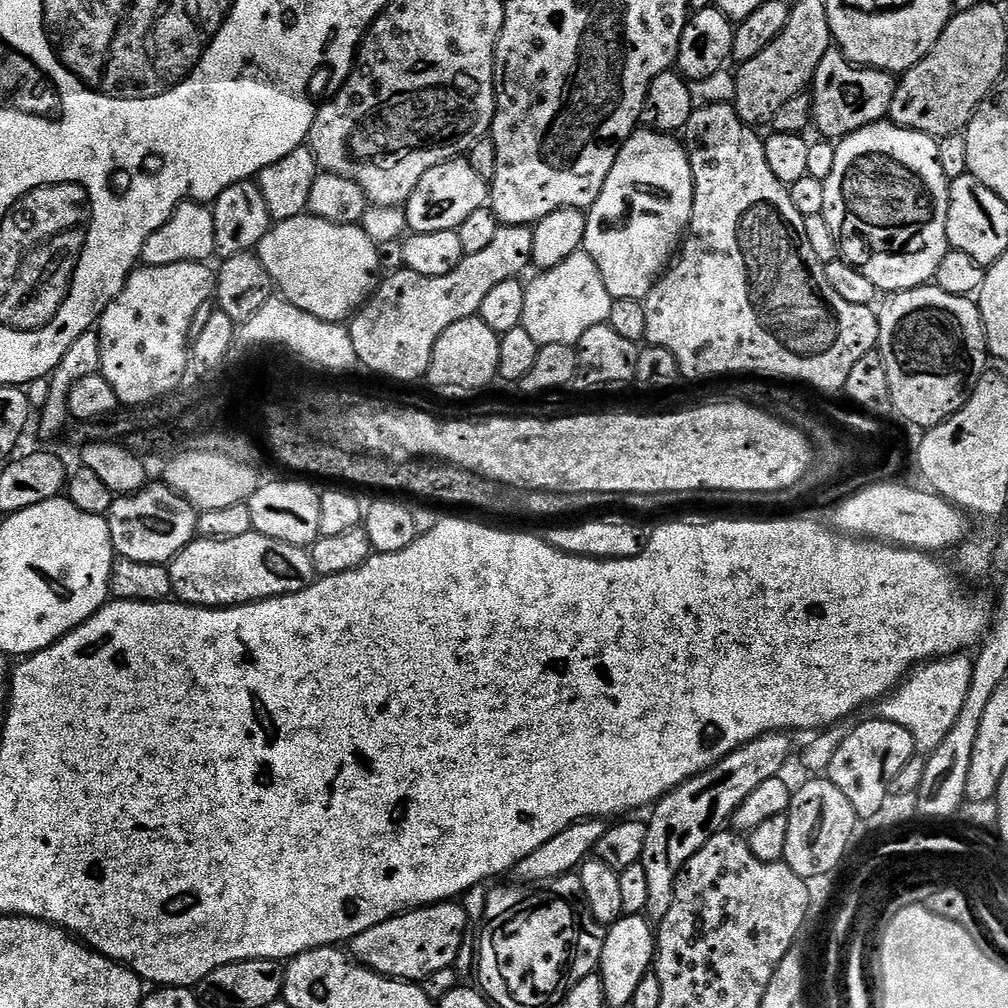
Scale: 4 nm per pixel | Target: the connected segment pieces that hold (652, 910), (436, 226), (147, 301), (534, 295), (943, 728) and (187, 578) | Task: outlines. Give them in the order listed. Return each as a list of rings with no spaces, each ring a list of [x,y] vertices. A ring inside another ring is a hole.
[[[767,732],[765,736],[759,736],[738,750],[726,754],[726,758],[722,758],[705,772],[691,776],[689,780],[679,784],[674,791],[667,792],[661,800],[656,801],[651,809],[652,817],[647,817],[646,820],[648,826],[646,850],[642,850],[640,859],[640,865],[646,870],[646,916],[649,921],[659,922],[664,919],[674,902],[676,880],[684,871],[686,862],[690,858],[694,858],[694,854],[698,854],[698,850],[702,850],[702,846],[706,846],[706,842],[711,838],[713,832],[723,829],[731,821],[734,810],[738,810],[738,806],[742,806],[742,802],[746,802],[746,794],[751,794],[758,786],[762,786],[762,782],[766,782],[766,778],[774,778],[785,771],[783,768],[787,766],[788,759],[791,756],[793,759],[794,756],[790,737],[791,735],[782,732]]]
[[[457,158],[444,160],[423,174],[403,209],[413,233],[438,234],[442,230],[456,231],[474,210],[485,207],[489,200],[489,181],[482,179],[467,158]]]
[[[204,262],[174,266],[140,266],[98,321],[102,362],[99,375],[114,386],[121,405],[152,404],[175,393],[190,365],[190,322],[198,306],[214,296],[214,272]]]
[[[581,250],[570,254],[566,262],[541,271],[526,284],[526,307],[522,309],[522,326],[530,338],[541,348],[546,346],[579,345],[582,334],[590,330],[590,326],[605,323],[610,314],[613,298],[606,290],[606,282],[602,282],[602,274],[598,266],[594,266],[594,258]]]
[[[957,654],[916,665],[897,688],[875,705],[875,715],[881,720],[902,726],[902,730],[910,730],[917,753],[930,754],[938,750],[938,745],[946,738],[946,734],[950,734],[954,722],[958,722],[958,714],[966,703],[966,693],[970,691],[970,682],[974,678],[972,662],[971,655]]]
[[[255,530],[242,534],[242,538],[197,538],[171,560],[167,569],[175,599],[182,604],[197,604],[200,608],[237,608],[239,604],[254,604],[257,600],[269,600],[272,596],[289,596],[306,590],[317,579],[308,548],[278,542]]]

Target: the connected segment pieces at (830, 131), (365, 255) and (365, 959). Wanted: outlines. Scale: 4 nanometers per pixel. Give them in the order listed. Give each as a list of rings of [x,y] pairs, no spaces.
[[[839,50],[828,51],[822,58],[822,62],[818,62],[818,70],[810,85],[814,128],[820,131],[821,137],[836,142],[866,126],[881,123],[888,116],[890,106],[894,102],[897,83],[897,77],[891,72],[883,72],[877,68],[862,68],[848,61],[843,52]]]
[[[311,214],[282,220],[269,227],[266,235],[260,239],[258,255],[281,297],[306,314],[334,324],[347,321],[376,291],[382,272],[377,245],[364,233],[360,224],[335,224]]]
[[[460,902],[430,904],[401,916],[391,916],[378,926],[358,934],[350,942],[350,955],[358,964],[393,980],[422,982],[438,970],[453,967],[464,944],[464,931],[468,928],[468,916]]]

